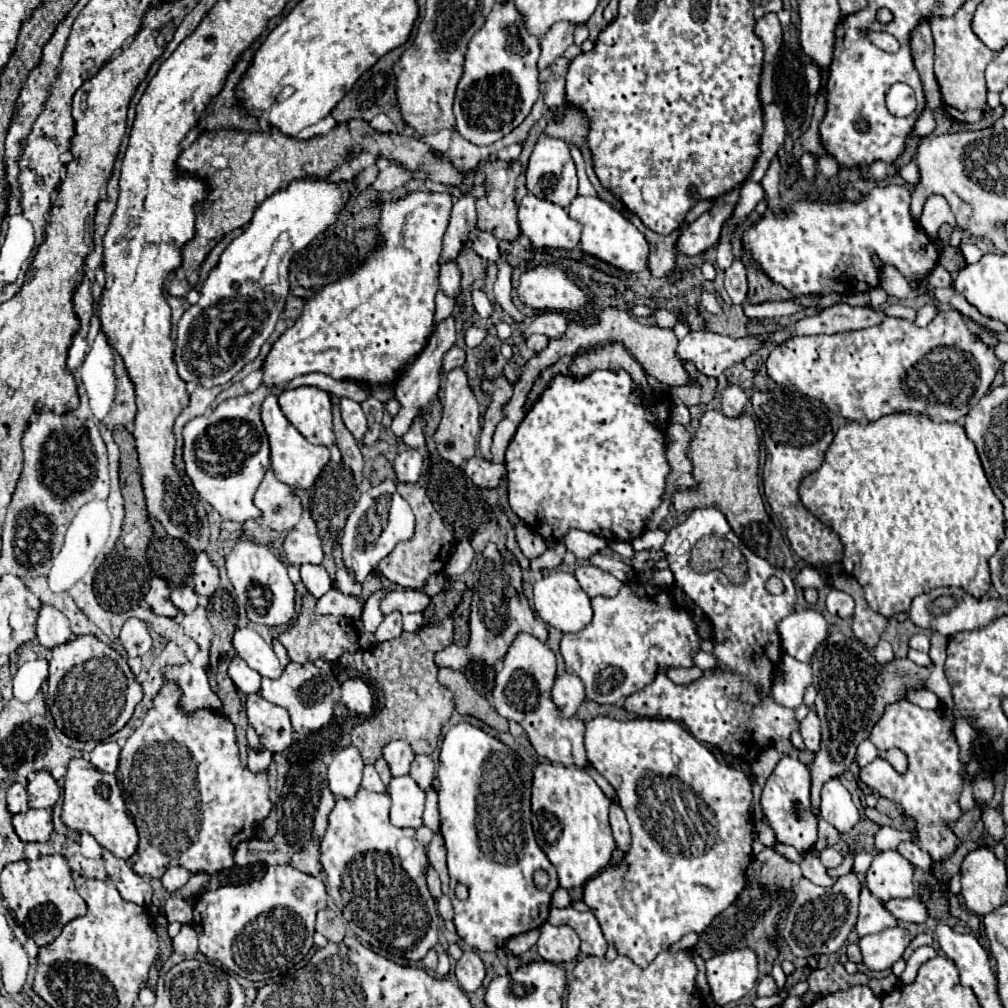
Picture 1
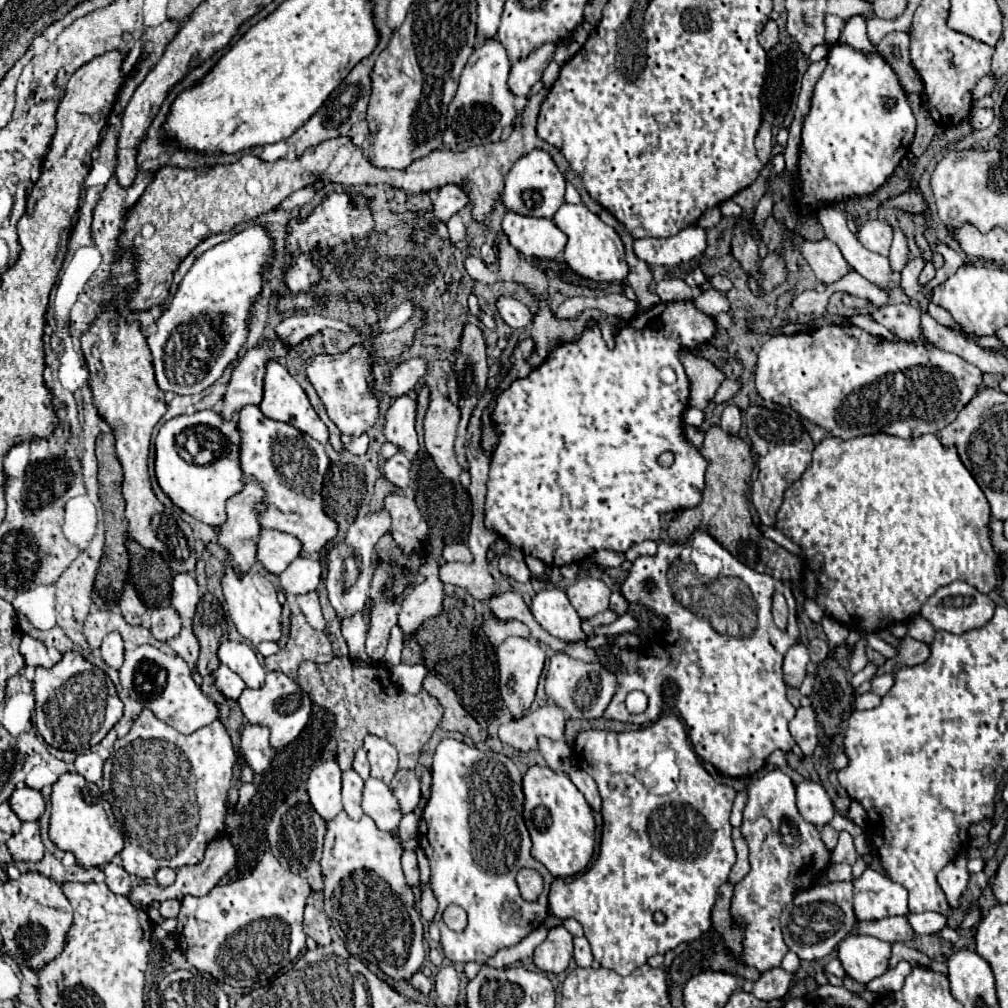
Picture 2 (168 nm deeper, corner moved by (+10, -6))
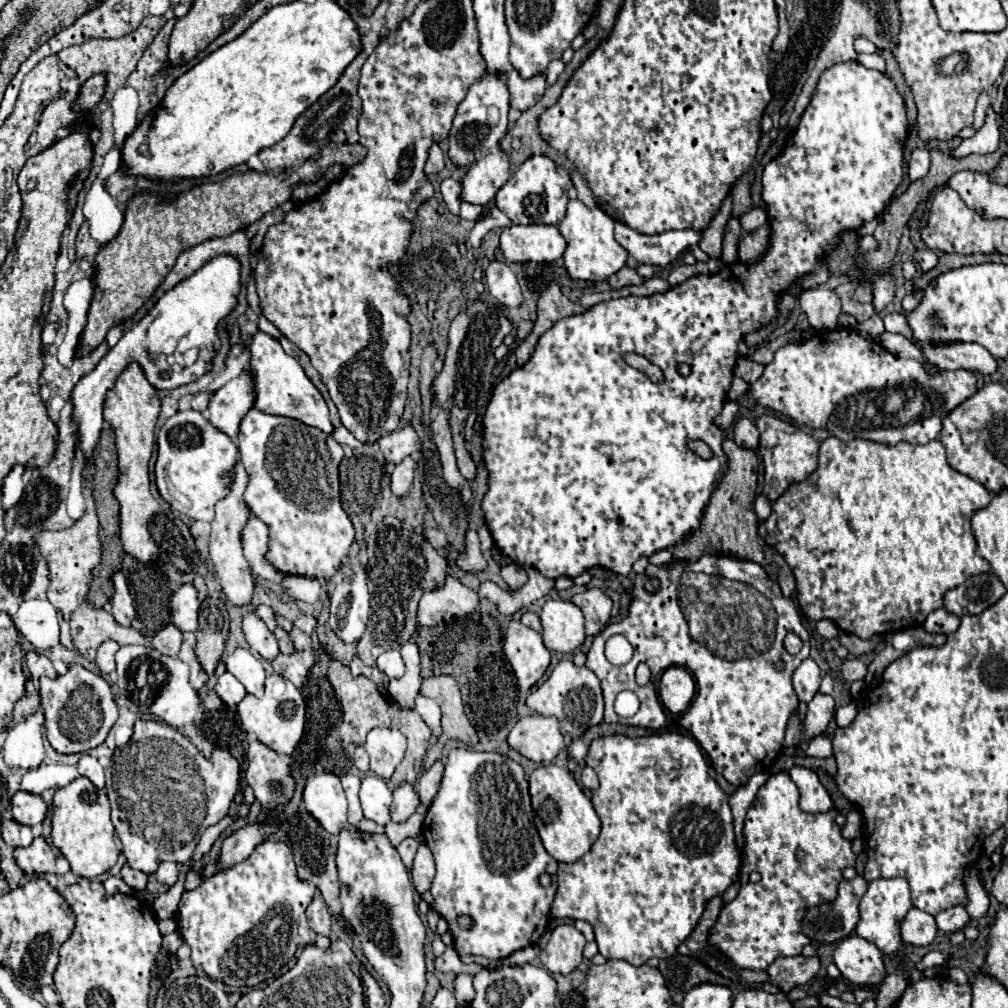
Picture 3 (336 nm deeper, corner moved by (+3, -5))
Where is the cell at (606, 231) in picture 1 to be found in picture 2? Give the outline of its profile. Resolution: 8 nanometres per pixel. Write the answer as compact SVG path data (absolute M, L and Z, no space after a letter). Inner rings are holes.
M563 204L557 214L553 216L553 222L567 234L567 246L565 246L565 262L573 272L579 276L597 280L597 282L619 282L622 284L625 296L638 302L632 288L625 283L629 266L625 262L625 246L621 236L615 228L603 224L603 220L593 214L585 204Z

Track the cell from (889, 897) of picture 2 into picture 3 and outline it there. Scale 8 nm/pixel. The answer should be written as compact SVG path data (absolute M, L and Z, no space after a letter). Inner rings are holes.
M876 879L868 883L868 891L864 893L860 901L860 921L856 925L856 935L874 943L884 957L896 959L902 951L900 941L900 921L906 917L910 903L910 889L908 881L904 879Z

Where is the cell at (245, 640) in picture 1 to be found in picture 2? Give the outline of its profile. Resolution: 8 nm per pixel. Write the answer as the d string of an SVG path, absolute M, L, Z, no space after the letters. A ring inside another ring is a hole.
M223 638L219 646L219 660L237 672L247 688L261 688L265 684L265 668L259 664L253 648L247 642Z

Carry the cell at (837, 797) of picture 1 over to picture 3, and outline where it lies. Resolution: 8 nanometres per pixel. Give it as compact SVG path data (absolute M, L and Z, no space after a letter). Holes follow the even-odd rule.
M792 767L788 773L800 791L802 811L824 813L832 807L832 799L814 771L810 771L806 767Z

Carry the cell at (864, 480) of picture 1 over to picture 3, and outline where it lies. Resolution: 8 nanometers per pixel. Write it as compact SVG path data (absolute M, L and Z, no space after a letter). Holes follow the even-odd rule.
M828 437L820 445L818 469L806 481L790 485L774 501L772 513L770 513L770 517L766 521L760 523L758 533L768 545L772 545L786 559L786 563L794 571L796 599L798 599L800 609L806 613L806 617L810 617L814 621L830 619L842 631L852 633L852 635L856 635L860 639L870 639L874 635L886 635L886 633L902 631L902 629L908 629L908 627L920 627L928 613L942 607L942 599L944 599L944 593L948 589L954 589L954 587L962 585L972 575L990 571L988 561L984 561L984 557L980 557L978 551L976 551L976 539L974 539L972 529L970 529L972 513L986 507L990 503L990 499L992 499L992 495L986 491L984 485L976 483L974 479L958 473L956 469L952 469L948 465L944 445L938 439L930 441L928 445L918 445L918 447L914 447L914 445L906 443L906 441L900 441L898 445L888 447L888 445L880 445L880 443L874 443L874 441L866 441L866 439L852 439L852 441L844 443L838 437Z

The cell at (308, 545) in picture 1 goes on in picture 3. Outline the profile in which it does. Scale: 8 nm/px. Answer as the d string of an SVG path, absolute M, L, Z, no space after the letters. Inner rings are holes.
M250 517L248 523L244 525L242 547L244 547L244 557L250 563L252 573L272 583L280 583L284 579L284 575L264 559L266 547L268 547L268 529L260 519Z

